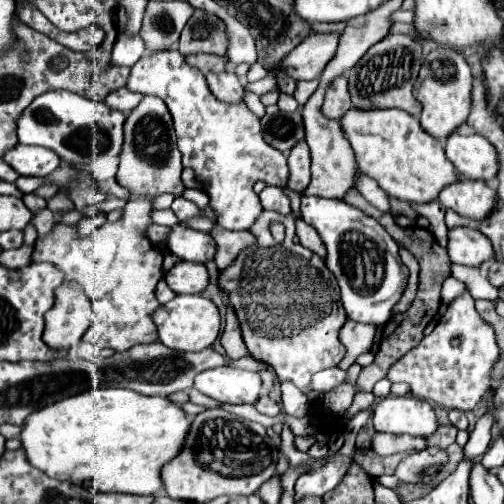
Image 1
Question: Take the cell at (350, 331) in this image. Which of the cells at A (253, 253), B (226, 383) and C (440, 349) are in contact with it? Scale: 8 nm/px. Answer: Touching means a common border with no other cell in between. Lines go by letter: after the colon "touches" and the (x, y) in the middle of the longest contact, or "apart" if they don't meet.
A: touches (341, 343)
B: apart
C: apart

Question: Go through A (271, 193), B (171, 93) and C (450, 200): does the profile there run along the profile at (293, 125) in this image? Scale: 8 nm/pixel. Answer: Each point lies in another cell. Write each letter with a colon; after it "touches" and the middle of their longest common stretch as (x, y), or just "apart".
A: apart
B: touches (268, 142)
C: apart

